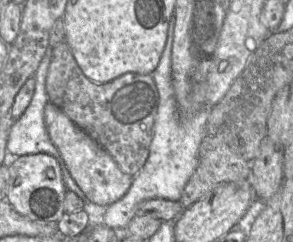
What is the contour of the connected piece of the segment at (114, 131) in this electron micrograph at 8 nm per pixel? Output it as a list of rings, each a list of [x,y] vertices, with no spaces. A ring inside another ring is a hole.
[[[64,41],[52,50],[46,76],[49,102],[111,155],[119,169],[132,177],[144,166],[150,151],[158,91],[151,75],[125,73],[106,83],[94,83],[81,71]]]

